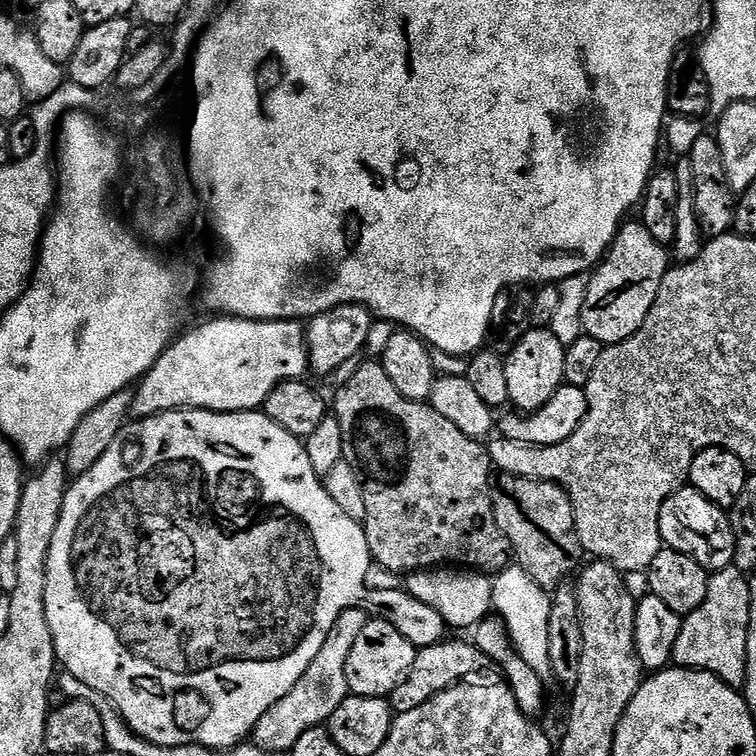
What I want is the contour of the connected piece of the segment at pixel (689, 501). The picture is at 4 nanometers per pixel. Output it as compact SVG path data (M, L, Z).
M685 486L666 498L660 515L660 538L675 552L697 560L709 573L733 565L734 530L729 513L706 499L697 488Z

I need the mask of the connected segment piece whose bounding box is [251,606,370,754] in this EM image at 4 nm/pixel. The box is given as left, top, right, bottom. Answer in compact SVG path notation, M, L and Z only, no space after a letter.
M363 607L347 608L334 622L330 634L326 634L326 642L322 642L322 650L306 666L306 674L298 678L294 690L286 694L286 698L278 698L266 714L256 723L251 739L257 748L266 750L270 754L276 752L291 753L294 742L306 734L306 730L327 725L329 718L338 710L338 706L349 696L346 682L346 658L350 658L350 650L354 650L354 642L358 642L358 634L368 625L370 616Z

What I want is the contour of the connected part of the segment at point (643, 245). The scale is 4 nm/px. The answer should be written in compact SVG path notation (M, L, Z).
M642 222L625 223L604 259L591 273L586 290L586 306L582 306L584 335L605 346L630 338L642 326L642 322L646 322L646 314L650 314L650 306L654 306L654 298L658 298L662 278L669 267L669 249L659 244Z

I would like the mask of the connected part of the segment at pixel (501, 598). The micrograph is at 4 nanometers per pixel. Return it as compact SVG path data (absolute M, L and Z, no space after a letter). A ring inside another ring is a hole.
M519 566L503 568L495 573L492 580L492 606L495 615L503 620L508 627L508 636L512 639L512 646L516 655L538 674L538 678L545 682L553 679L552 667L550 666L550 606L552 598L549 589L538 586L526 570Z

